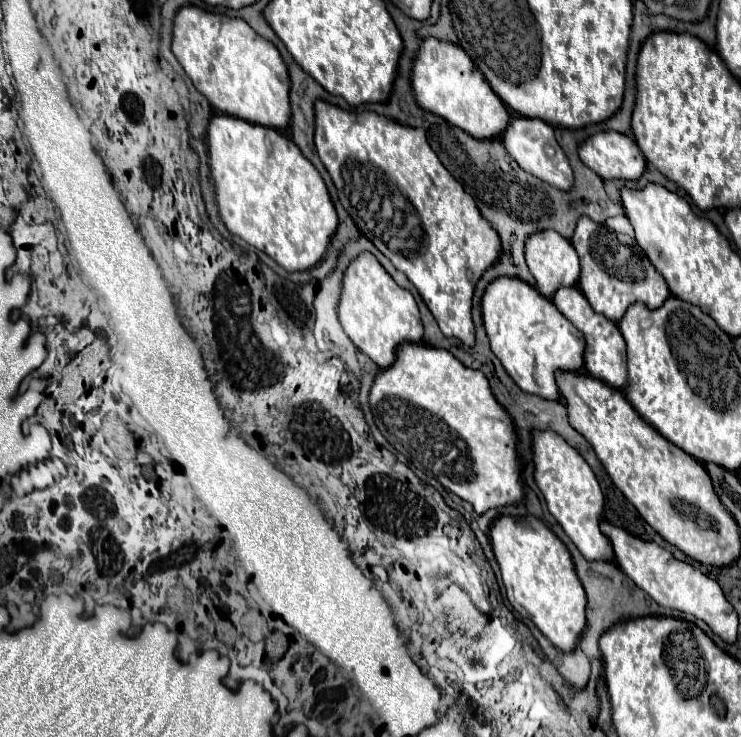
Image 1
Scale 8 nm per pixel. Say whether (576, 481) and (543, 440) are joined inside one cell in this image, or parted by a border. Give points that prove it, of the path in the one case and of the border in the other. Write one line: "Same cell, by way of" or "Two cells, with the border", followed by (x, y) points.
Same cell, by way of (571, 456)

